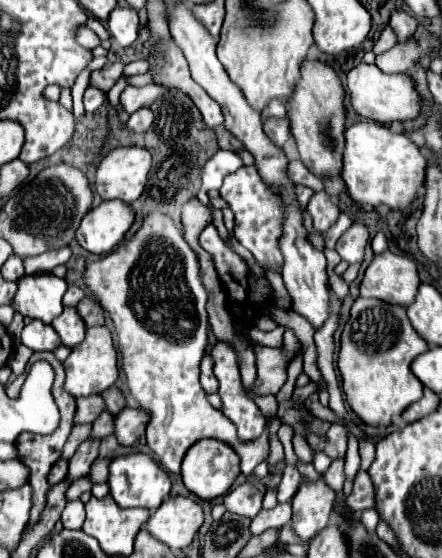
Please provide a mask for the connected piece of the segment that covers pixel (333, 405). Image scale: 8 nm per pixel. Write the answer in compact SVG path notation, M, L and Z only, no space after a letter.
M328 284L328 290L332 294L332 318L328 318L328 322L324 322L324 326L320 326L320 330L316 330L314 334L314 342L316 342L316 354L318 354L318 370L326 382L326 390L330 394L330 404L328 408L332 412L336 412L338 416L344 416L346 408L342 402L342 394L338 388L338 380L334 374L334 332L336 332L336 324L338 324L338 314L342 308L342 300L334 294L334 290Z

